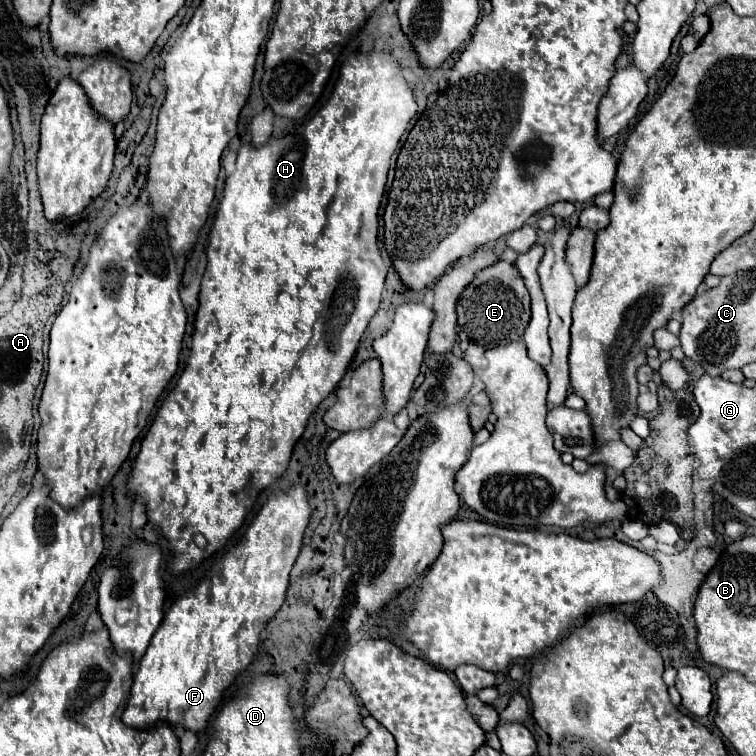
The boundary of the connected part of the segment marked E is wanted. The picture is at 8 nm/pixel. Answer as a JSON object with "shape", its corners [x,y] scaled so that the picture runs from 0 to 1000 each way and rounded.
{"shape":[[[665,344],[634,357],[628,370],[618,376],[604,397],[604,444],[639,460],[655,460],[687,450],[700,423],[700,386],[692,376],[692,368],[679,349]]]}

